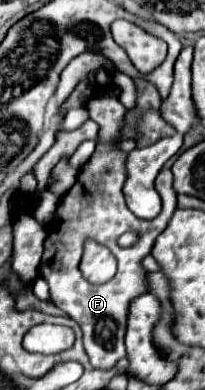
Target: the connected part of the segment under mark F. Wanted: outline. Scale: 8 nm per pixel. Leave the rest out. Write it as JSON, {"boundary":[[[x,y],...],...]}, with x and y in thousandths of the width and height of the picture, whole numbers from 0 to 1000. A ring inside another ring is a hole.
{"boundary":[[[483,246],[424,262],[424,287],[434,303],[454,303],[483,318],[473,379],[444,395],[444,405],[385,431],[376,472],[356,472],[356,482],[317,503],[298,503],[259,544],[268,559],[249,559],[249,569],[229,574],[229,610],[190,672],[190,708],[229,718],[268,785],[298,790],[327,810],[346,810],[395,836],[405,882],[444,933],[483,949],[532,949],[580,918],[600,918],[600,867],[610,867],[629,779],[668,759],[727,749],[717,692],[688,682],[688,667],[737,651],[756,610],[795,595],[795,585],[834,564],[863,533],[863,492],[844,487],[834,436],[795,436],[756,467],[795,508],[785,549],[746,564],[659,559],[659,549],[620,533],[600,508],[600,472],[620,462],[620,431],[610,431],[620,390],[580,385],[571,374],[600,344],[620,282],[580,262],[580,251]],[[620,590],[678,595],[678,626],[639,636],[590,636],[571,626],[571,610]],[[424,615],[463,615],[522,631],[541,651],[571,662],[571,703],[512,728],[444,728],[395,708],[385,672],[405,656],[405,626]]]}

